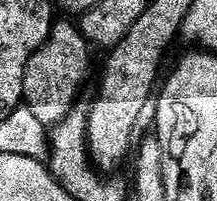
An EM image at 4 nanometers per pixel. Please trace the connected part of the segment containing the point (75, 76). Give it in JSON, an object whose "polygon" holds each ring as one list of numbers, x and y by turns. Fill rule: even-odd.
{"polygon":[[58,21,48,33,44,45,32,53,28,69,24,69,22,98,25,106,30,107,48,129,53,129,59,121,68,117,70,111,75,110,77,103,74,102,90,75,90,51,91,44,82,35,78,25]]}

